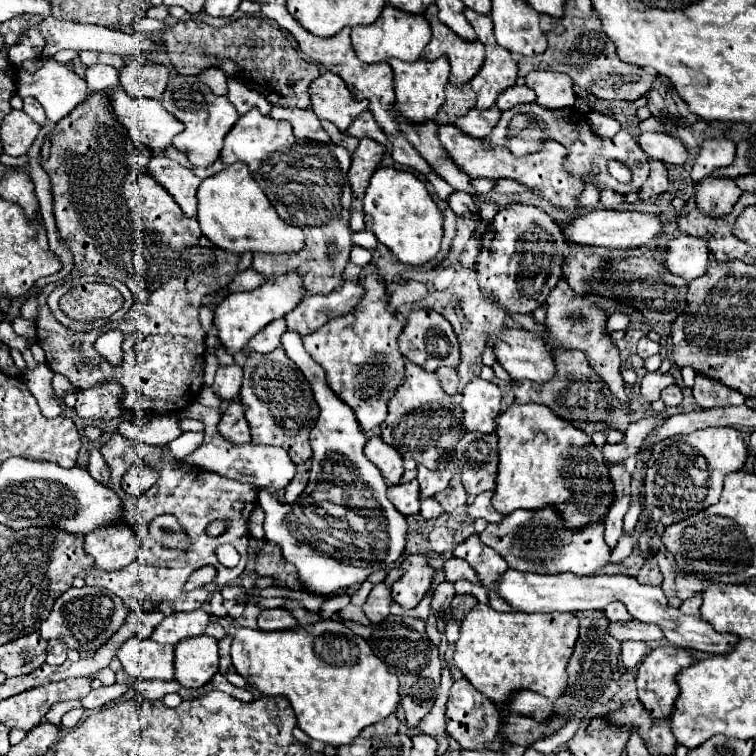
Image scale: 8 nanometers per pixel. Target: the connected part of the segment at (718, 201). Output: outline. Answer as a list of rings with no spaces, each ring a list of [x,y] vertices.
[[[704,177],[696,185],[696,205],[700,213],[714,219],[724,219],[734,209],[740,195],[742,191],[736,187],[732,179]]]

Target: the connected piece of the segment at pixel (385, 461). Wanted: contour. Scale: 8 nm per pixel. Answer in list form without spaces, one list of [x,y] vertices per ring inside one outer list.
[[[372,437],[364,447],[364,455],[368,461],[372,461],[380,469],[388,485],[400,483],[404,467],[402,467],[402,457],[398,455],[396,449],[388,447],[380,437]]]

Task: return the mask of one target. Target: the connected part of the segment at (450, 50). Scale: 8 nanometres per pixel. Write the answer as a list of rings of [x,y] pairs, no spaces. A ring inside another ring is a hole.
[[[430,5],[424,13],[424,17],[428,19],[428,23],[432,27],[432,41],[424,49],[424,59],[434,61],[434,59],[446,55],[450,61],[450,67],[452,67],[450,83],[464,85],[482,67],[484,45],[480,45],[480,41],[470,43],[470,41],[456,37],[456,33],[452,33],[446,25],[442,25],[436,15],[438,15],[436,5]]]

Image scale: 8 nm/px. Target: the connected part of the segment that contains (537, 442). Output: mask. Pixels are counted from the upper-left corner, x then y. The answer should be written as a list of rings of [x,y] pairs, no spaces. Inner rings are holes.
[[[538,403],[528,405],[510,405],[506,413],[496,417],[496,435],[498,435],[498,477],[496,489],[492,497],[492,507],[510,515],[516,509],[536,511],[540,507],[556,507],[560,515],[564,515],[566,527],[586,527],[588,523],[602,523],[614,503],[614,485],[608,473],[608,465],[604,463],[602,451],[590,441],[590,437],[572,427],[568,421],[556,417],[548,407]]]

